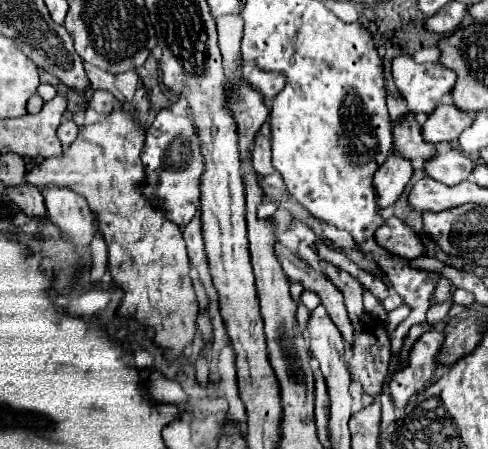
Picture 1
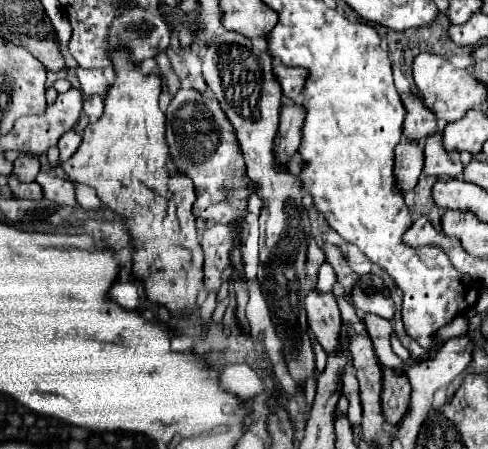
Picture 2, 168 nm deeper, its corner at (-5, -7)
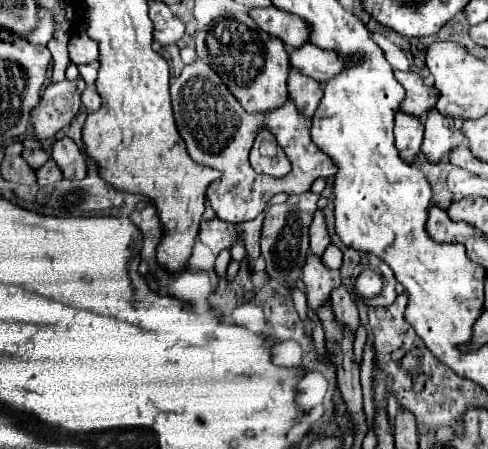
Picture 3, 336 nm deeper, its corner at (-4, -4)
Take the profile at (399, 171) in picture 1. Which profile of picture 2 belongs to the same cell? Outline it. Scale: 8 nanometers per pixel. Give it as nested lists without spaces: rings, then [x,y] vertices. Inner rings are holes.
[[[401,141],[395,147],[395,179],[401,195],[415,189],[423,169],[423,149],[419,143]]]

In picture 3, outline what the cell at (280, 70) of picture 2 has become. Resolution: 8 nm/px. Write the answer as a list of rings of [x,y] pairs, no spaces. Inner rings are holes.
[[[314,44],[296,48],[290,54],[290,64],[318,82],[328,82],[330,76],[336,76],[336,72],[344,68],[344,62],[340,60],[340,56],[336,56],[336,52],[324,52]]]

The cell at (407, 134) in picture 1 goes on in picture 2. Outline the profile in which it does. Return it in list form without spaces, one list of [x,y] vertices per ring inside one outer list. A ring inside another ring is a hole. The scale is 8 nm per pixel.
[[[401,95],[403,107],[407,111],[405,123],[403,123],[403,137],[409,141],[425,141],[429,135],[439,133],[435,115],[423,105],[423,101],[417,95]]]

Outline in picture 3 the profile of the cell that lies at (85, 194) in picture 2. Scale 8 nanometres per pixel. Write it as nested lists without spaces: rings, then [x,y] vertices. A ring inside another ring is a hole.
[[[68,136],[54,142],[52,158],[60,166],[64,178],[82,180],[86,176],[86,160],[84,160],[80,148]]]

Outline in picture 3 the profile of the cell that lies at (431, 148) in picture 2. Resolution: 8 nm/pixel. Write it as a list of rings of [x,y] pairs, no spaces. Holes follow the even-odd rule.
[[[432,108],[432,112],[428,112],[426,118],[426,132],[422,140],[422,152],[426,154],[426,158],[430,162],[438,162],[462,142],[464,134],[456,128],[454,118],[442,116],[436,108]]]

